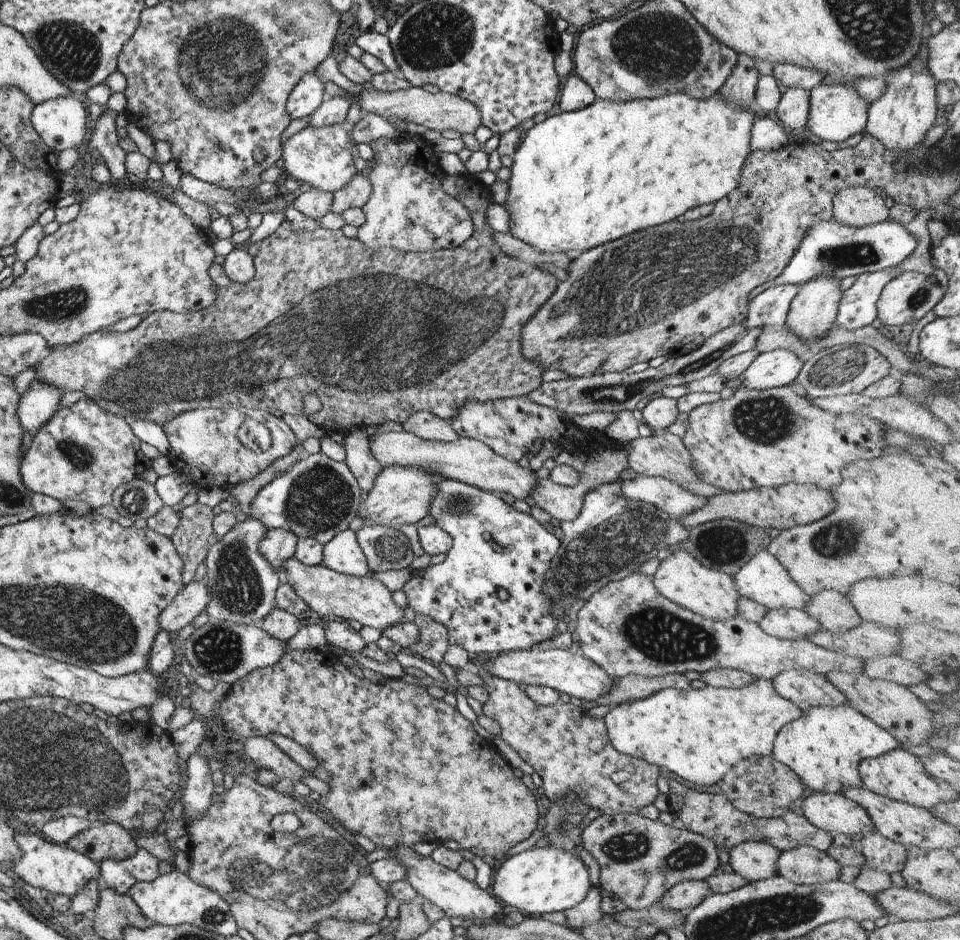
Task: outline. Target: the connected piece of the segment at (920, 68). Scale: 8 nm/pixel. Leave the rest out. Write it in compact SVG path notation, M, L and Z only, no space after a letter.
M926 50L920 52L905 67L888 72L886 77L888 75L892 76L892 80L888 82L886 93L869 106L865 131L874 135L874 138L877 138L887 149L899 151L916 150L916 148L922 145L924 138L926 138L926 132L934 127L936 114L938 114L937 80L927 68Z

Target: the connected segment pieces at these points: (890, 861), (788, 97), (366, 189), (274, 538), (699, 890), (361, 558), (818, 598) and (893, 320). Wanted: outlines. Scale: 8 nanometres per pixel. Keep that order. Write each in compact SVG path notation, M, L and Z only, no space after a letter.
M879 832L866 834L860 844L863 852L859 859L871 869L878 869L890 875L901 872L906 864L907 847Z
M787 88L781 96L773 115L788 132L800 132L807 126L809 98L809 91L797 88Z
M357 172L343 189L333 194L331 210L342 214L348 209L362 209L366 202L368 202L371 190L372 185L369 178Z
M270 529L259 544L259 549L267 561L281 573L283 562L295 556L298 541L299 538L291 530Z
M684 881L667 890L658 903L665 909L687 913L710 894L709 886L704 881Z
M351 529L337 534L323 545L323 562L328 568L345 575L371 575L366 555L360 548L356 533Z
M823 590L811 597L804 610L820 622L822 628L836 634L848 632L864 622L847 595Z
M904 271L883 288L877 302L877 317L880 318L882 326L902 326L910 323L916 325L930 310L942 306L944 296L944 290L934 275L928 277L917 272Z

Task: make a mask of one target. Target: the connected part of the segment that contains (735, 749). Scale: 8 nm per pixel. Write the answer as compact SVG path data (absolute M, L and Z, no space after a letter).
M756 678L750 684L738 688L713 687L702 689L667 689L639 701L625 702L614 707L604 720L610 742L618 752L644 759L659 768L668 768L680 778L698 786L719 783L726 773L748 757L773 754L773 744L780 729L799 719L804 711L791 700L782 698L771 679Z

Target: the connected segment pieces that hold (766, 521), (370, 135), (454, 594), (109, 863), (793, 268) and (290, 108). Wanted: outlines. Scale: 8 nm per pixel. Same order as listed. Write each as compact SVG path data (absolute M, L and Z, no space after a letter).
M798 483L722 493L711 496L708 500L706 506L678 520L683 525L691 528L710 520L726 518L728 521L738 522L743 527L753 525L757 528L778 528L778 530L783 531L796 525L805 525L820 520L828 516L835 505L835 500L830 494L830 490L818 488L816 485Z
M374 113L362 114L358 123L348 128L348 132L350 138L353 140L354 146L363 142L374 142L380 137L397 139L400 134L404 134L404 132L395 130L387 118Z
M442 479L429 508L436 524L453 538L445 560L419 572L403 586L408 606L417 614L426 615L447 628L447 642L464 647L475 654L497 654L516 649L532 649L557 633L557 618L547 598L545 574L561 542L532 515L519 512L500 494L457 481Z
M138 848L132 858L117 861L104 859L99 866L101 884L115 890L119 895L127 895L137 882L152 882L160 876L158 860L144 848Z
M832 217L827 221L815 222L806 231L788 266L776 278L776 284L802 286L824 274L841 281L846 276L889 269L908 258L916 244L914 236L901 223L884 221L865 227L851 227Z
M314 73L305 74L286 101L286 110L291 120L311 115L327 98L324 93L325 83Z

